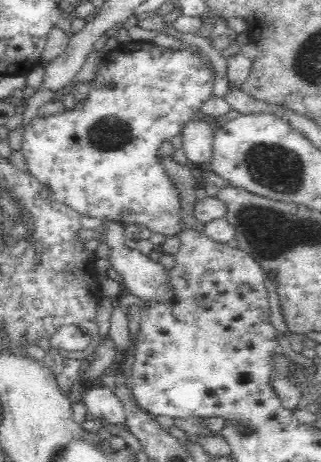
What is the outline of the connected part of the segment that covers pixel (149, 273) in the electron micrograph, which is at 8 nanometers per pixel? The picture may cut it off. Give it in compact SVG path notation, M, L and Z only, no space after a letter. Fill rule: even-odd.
M112 225L105 241L109 245L107 261L119 273L125 292L145 300L153 296L168 298L164 285L166 269L136 247L127 247L123 225Z

